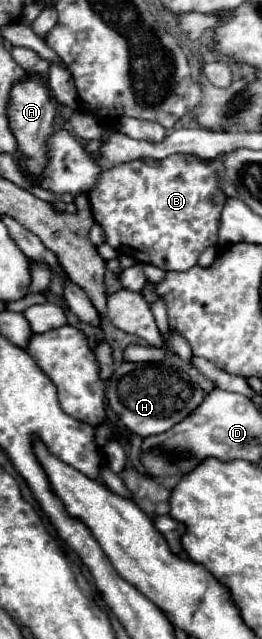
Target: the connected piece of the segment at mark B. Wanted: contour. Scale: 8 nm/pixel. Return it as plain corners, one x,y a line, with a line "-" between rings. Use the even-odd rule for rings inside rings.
174,153
154,163
136,159
106,169
88,199
94,219
106,231
106,243
118,253
152,263
162,271
186,271
196,265
206,247
218,241
220,213
228,199
218,185
222,173
222,157
206,161

